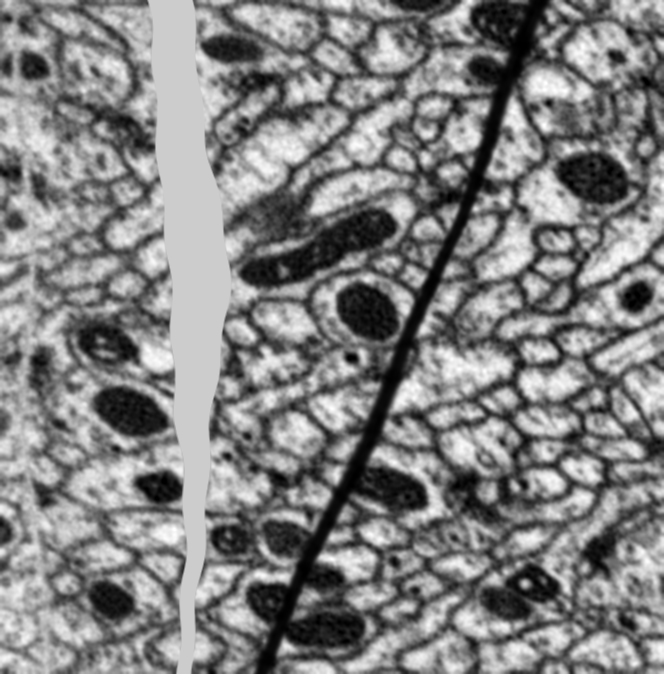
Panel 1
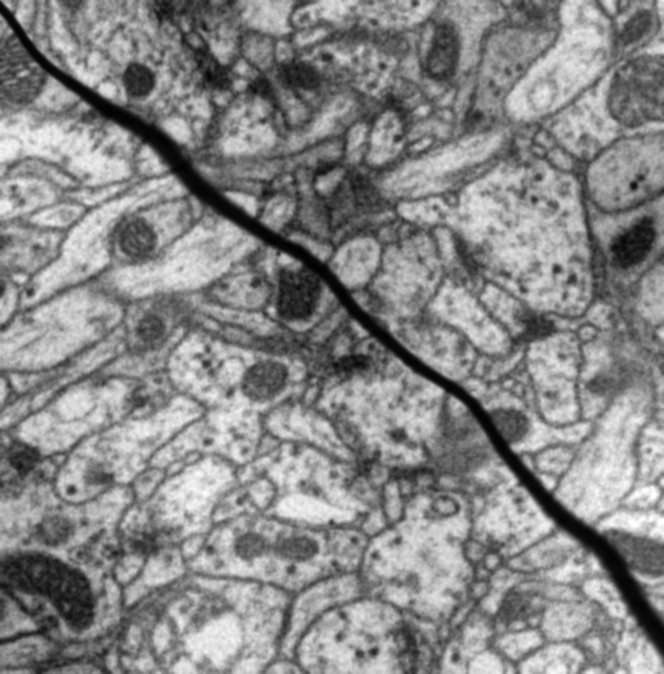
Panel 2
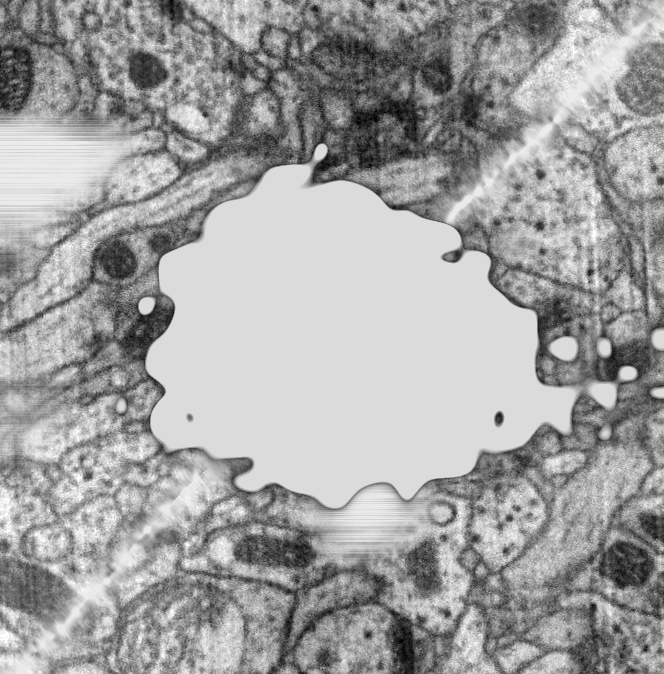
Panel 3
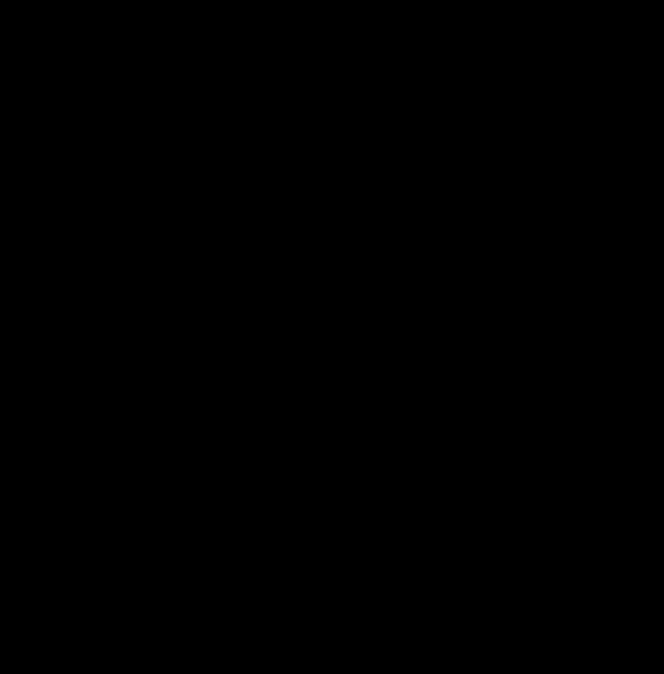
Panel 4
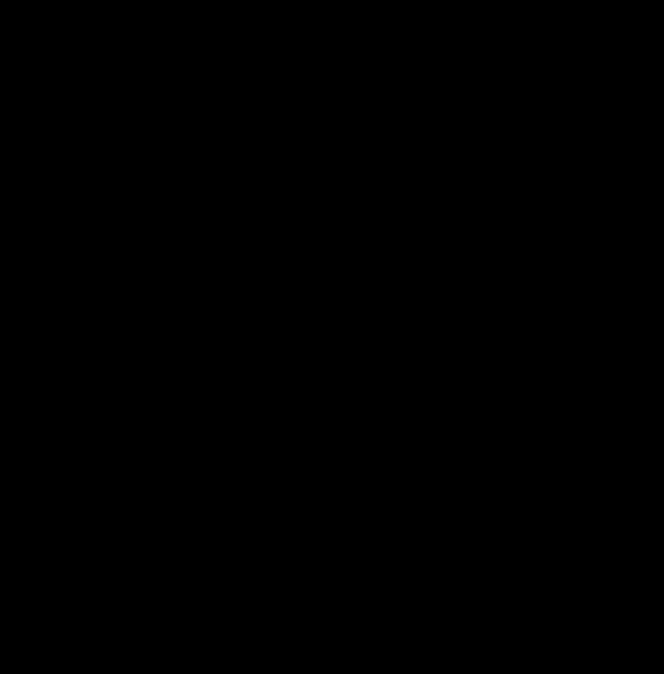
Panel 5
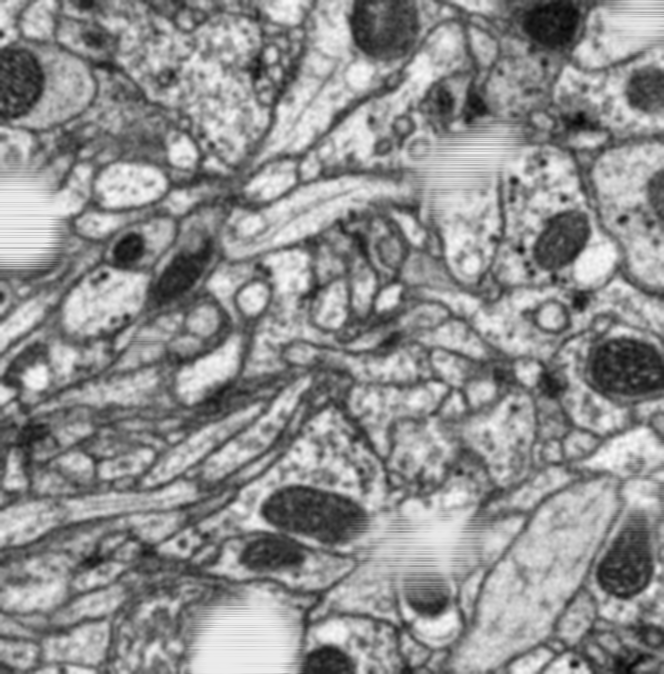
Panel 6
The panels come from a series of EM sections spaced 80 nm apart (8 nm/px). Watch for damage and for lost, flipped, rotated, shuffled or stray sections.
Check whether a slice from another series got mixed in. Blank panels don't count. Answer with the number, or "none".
1

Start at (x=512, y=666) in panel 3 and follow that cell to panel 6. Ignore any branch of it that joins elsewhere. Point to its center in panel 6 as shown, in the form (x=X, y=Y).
(x=529, y=665)

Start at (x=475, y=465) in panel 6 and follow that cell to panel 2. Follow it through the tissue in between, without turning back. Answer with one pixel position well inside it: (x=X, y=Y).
(x=419, y=564)

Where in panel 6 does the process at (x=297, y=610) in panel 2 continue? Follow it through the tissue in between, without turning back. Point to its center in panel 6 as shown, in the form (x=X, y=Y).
(x=369, y=591)

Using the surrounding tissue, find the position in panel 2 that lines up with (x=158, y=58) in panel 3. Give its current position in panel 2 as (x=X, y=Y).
(x=148, y=68)

